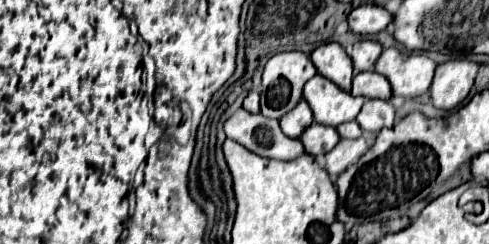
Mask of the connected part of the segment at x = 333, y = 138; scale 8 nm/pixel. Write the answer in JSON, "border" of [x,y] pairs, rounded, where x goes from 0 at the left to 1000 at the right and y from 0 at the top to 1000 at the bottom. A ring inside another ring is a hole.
{"border":[[[638,508],[622,549],[618,549],[618,590],[622,615],[638,639],[663,639],[671,631],[695,574],[695,549],[687,541],[687,525],[675,516],[658,516],[658,508]]]}

